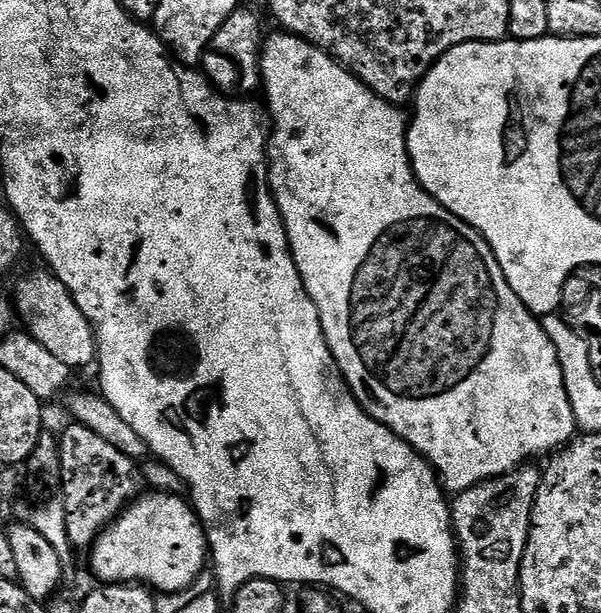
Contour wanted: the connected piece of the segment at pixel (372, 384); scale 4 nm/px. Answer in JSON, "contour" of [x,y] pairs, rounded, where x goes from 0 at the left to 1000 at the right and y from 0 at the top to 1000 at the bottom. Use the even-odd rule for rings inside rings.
{"contour":[[[464,54],[444,57],[433,88],[436,153],[446,158],[443,179],[453,204],[446,300],[453,305],[453,323],[479,380],[479,403],[486,406],[489,431],[516,489],[522,489],[529,502],[542,561],[596,659],[622,685],[681,721],[725,768],[740,801],[752,809],[767,806],[789,790],[807,786],[810,780],[825,780],[857,767],[860,760],[884,755],[897,741],[912,744],[943,728],[960,713],[962,697],[938,631],[928,574],[922,574],[922,561],[915,561],[915,548],[908,548],[900,520],[885,512],[875,496],[862,489],[862,483],[855,483],[855,470],[849,470],[815,398],[809,398],[790,372],[755,352],[755,346],[735,339],[735,333],[729,333],[729,326],[702,307],[686,272],[686,258],[679,253],[682,199],[676,186],[666,181],[671,178],[657,166],[631,160],[607,134],[541,82],[517,75],[494,55]]]}

